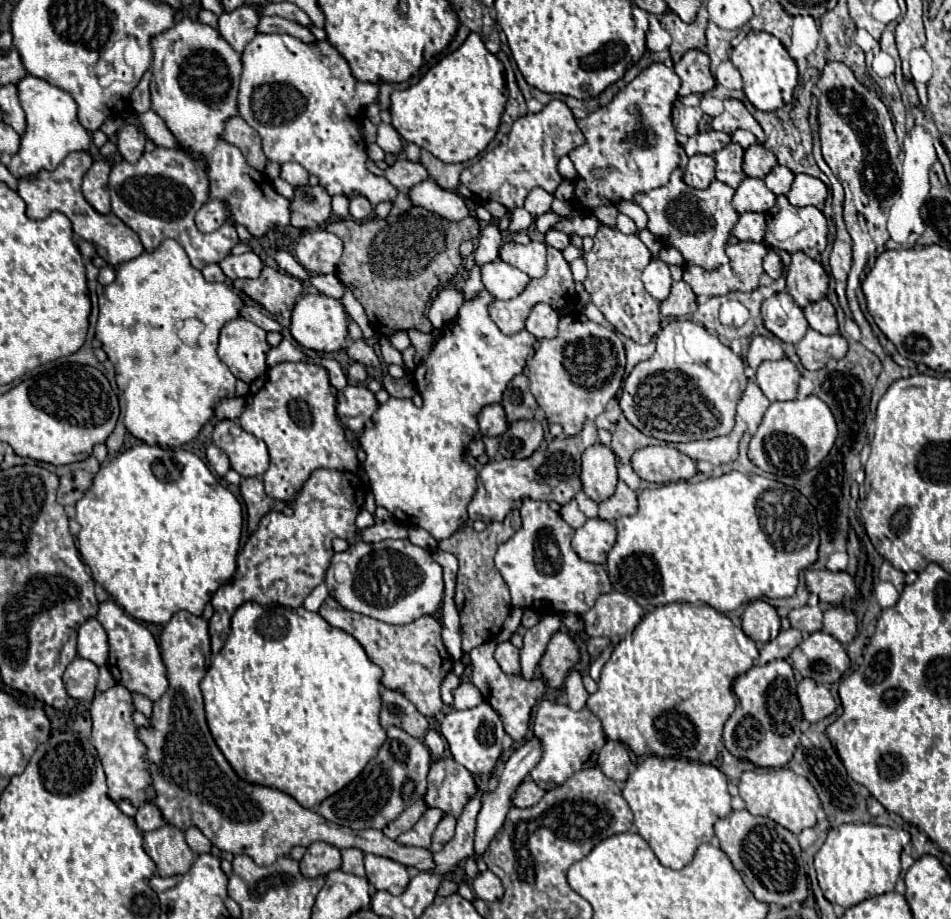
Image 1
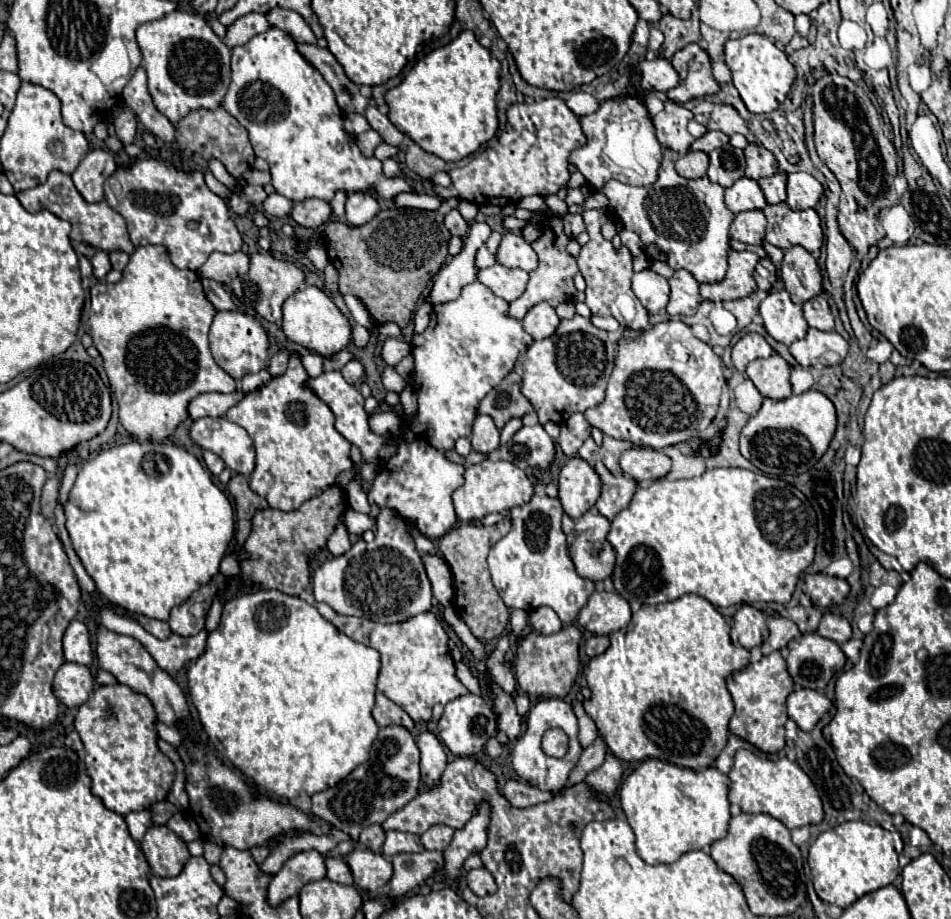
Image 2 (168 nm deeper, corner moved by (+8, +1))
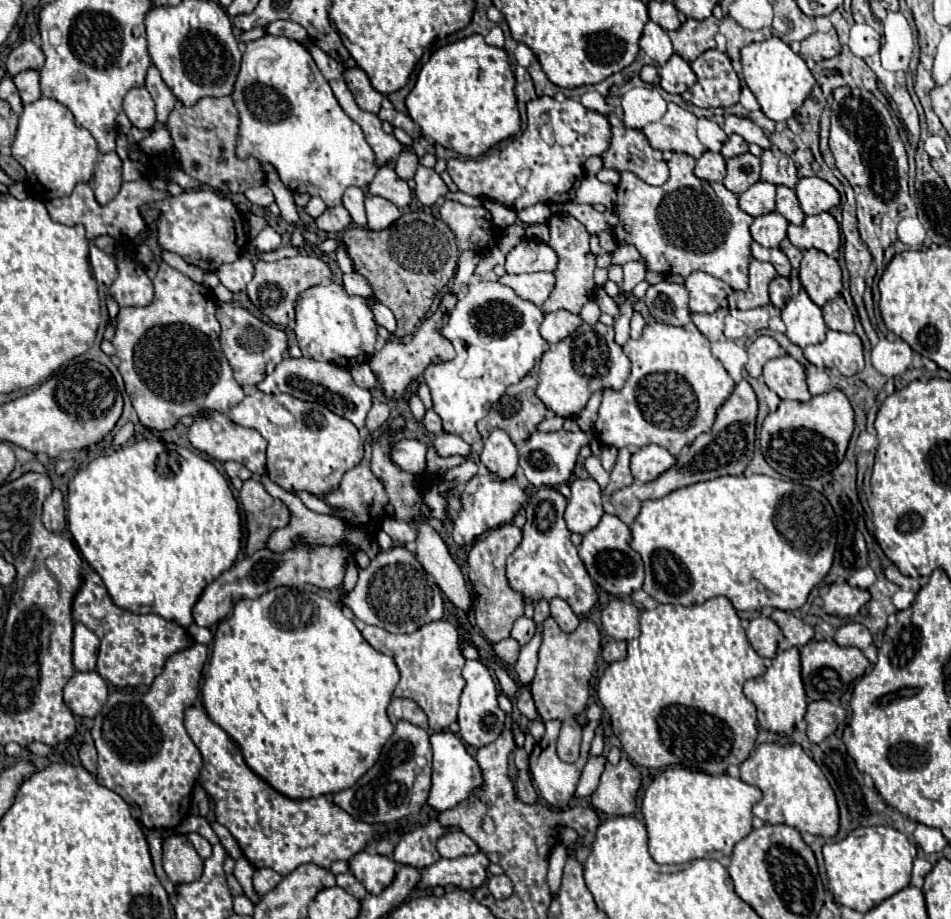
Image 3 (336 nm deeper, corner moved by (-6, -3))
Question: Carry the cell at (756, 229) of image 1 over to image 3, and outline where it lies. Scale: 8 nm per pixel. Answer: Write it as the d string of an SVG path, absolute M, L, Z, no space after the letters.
M772 211L768 215L760 215L750 225L752 239L762 247L778 247L780 241L786 237L788 221L778 213Z

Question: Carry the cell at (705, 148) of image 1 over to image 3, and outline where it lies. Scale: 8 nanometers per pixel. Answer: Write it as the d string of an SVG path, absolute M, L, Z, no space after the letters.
M730 135L728 141L722 145L722 157L734 157L748 151L748 143L740 135Z

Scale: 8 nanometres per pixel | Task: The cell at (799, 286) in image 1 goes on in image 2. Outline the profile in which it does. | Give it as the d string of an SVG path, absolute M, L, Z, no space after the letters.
M804 247L784 249L782 281L792 301L802 305L822 293L822 273L816 259Z

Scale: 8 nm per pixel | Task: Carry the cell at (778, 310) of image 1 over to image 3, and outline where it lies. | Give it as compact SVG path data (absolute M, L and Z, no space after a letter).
M800 291L796 297L790 297L782 309L782 321L786 325L786 337L798 345L808 347L822 343L826 325L818 305L810 301L806 291Z

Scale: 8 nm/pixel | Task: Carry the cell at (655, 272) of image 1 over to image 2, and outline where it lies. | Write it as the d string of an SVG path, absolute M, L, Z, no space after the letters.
M652 269L634 273L632 291L650 315L666 309L666 305L668 305L668 297L670 297L668 279L654 273Z

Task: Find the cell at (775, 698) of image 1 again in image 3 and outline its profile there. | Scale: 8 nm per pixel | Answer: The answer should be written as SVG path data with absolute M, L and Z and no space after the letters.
M792 647L788 651L778 651L772 659L772 665L764 675L754 677L744 683L744 695L756 705L758 725L770 733L790 735L798 721L804 719L806 713L806 691L800 677L800 655L798 649Z

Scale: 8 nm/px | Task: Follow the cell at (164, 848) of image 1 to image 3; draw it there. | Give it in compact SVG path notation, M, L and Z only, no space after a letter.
M186 835L164 841L164 871L172 883L190 883L202 875L202 859Z

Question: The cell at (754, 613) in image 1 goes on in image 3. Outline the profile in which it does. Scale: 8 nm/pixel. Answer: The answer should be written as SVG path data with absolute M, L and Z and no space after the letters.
M756 617L756 619L752 619L748 629L746 629L746 633L748 633L750 645L754 647L754 651L760 657L772 659L776 655L780 629L770 617Z

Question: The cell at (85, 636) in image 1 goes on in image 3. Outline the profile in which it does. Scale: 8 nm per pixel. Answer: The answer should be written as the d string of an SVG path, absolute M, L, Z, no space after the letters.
M82 623L74 625L74 667L76 671L94 671L98 659L100 639Z

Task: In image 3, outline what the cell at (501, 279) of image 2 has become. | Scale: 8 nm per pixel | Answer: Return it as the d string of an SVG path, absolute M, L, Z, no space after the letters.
M506 273L498 281L502 285L508 285L520 299L540 307L554 287L554 273L526 273L526 275Z

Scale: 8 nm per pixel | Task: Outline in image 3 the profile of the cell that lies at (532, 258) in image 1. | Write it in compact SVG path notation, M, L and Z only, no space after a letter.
M522 239L506 255L508 273L532 273L532 271L554 271L558 257L554 249L536 239Z

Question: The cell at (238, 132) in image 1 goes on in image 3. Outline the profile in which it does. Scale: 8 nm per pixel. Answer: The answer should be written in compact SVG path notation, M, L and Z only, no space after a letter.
M232 97L200 99L194 107L182 107L182 103L176 103L166 127L172 135L174 149L178 149L182 157L182 169L192 179L226 193L244 193L246 189L264 183L266 175L262 171L262 163L256 157L240 159L236 155L240 115Z

